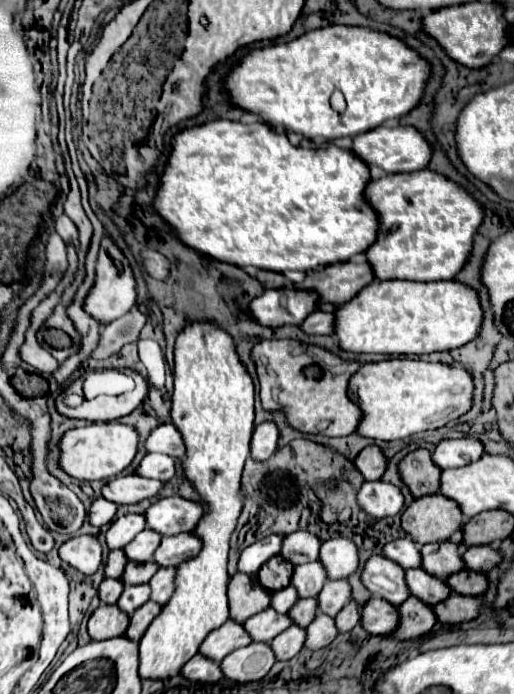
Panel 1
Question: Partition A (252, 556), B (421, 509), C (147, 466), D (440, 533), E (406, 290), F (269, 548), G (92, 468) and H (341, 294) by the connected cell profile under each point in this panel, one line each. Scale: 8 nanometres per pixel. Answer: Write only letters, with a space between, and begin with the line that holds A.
A F
B D
C
E
G
H

